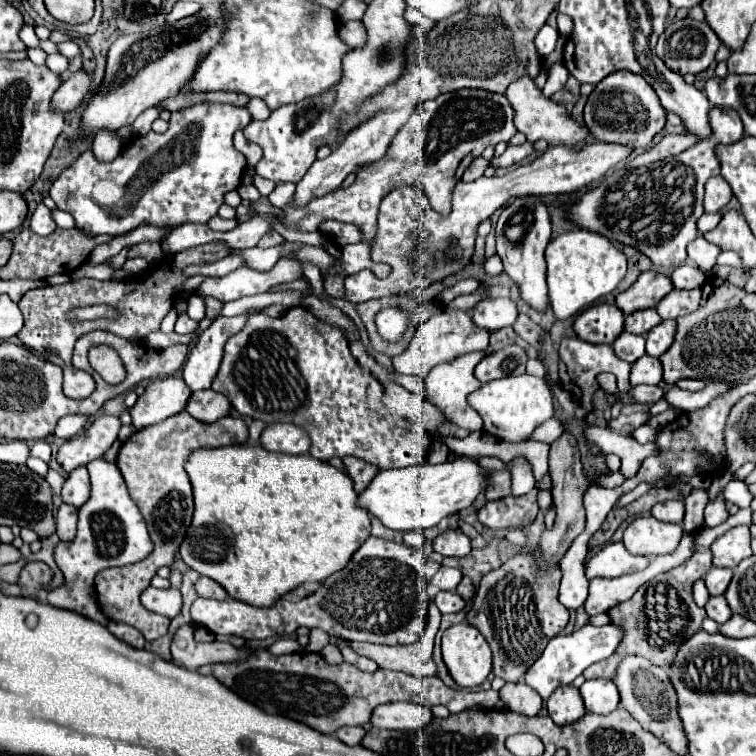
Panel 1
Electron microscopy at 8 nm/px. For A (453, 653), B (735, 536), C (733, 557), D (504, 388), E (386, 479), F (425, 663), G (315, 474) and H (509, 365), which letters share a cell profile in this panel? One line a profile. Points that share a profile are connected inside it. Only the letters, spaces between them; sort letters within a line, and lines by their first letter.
A
B C
D
E
F
G
H

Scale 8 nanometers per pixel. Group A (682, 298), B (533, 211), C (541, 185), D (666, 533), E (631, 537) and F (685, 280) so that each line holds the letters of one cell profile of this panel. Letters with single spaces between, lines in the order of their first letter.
A
B
C
D E
F

